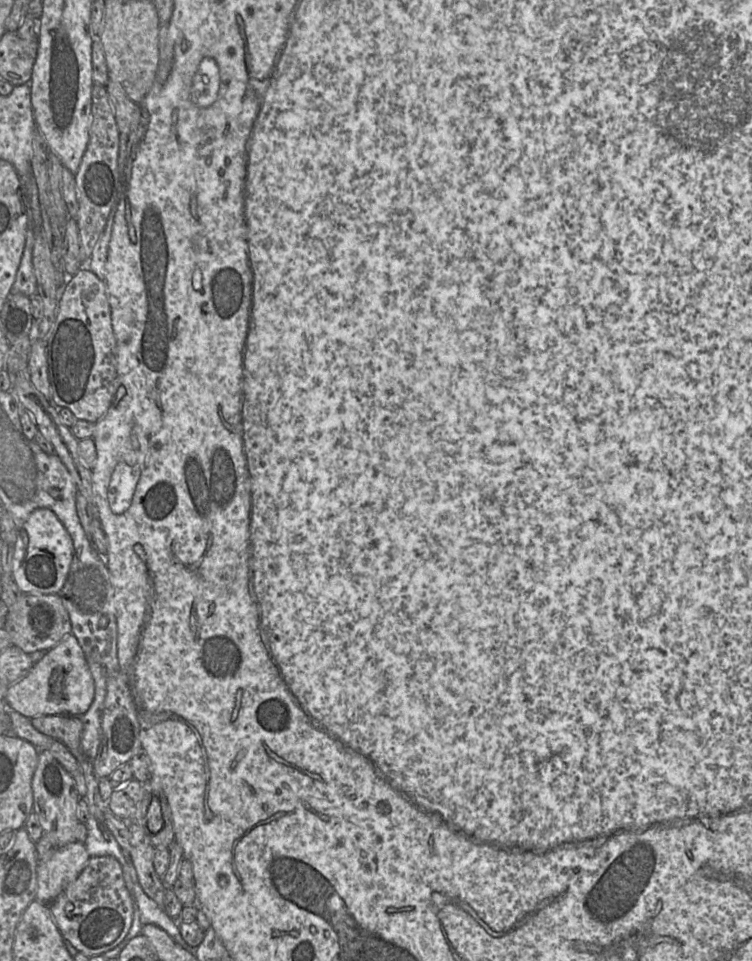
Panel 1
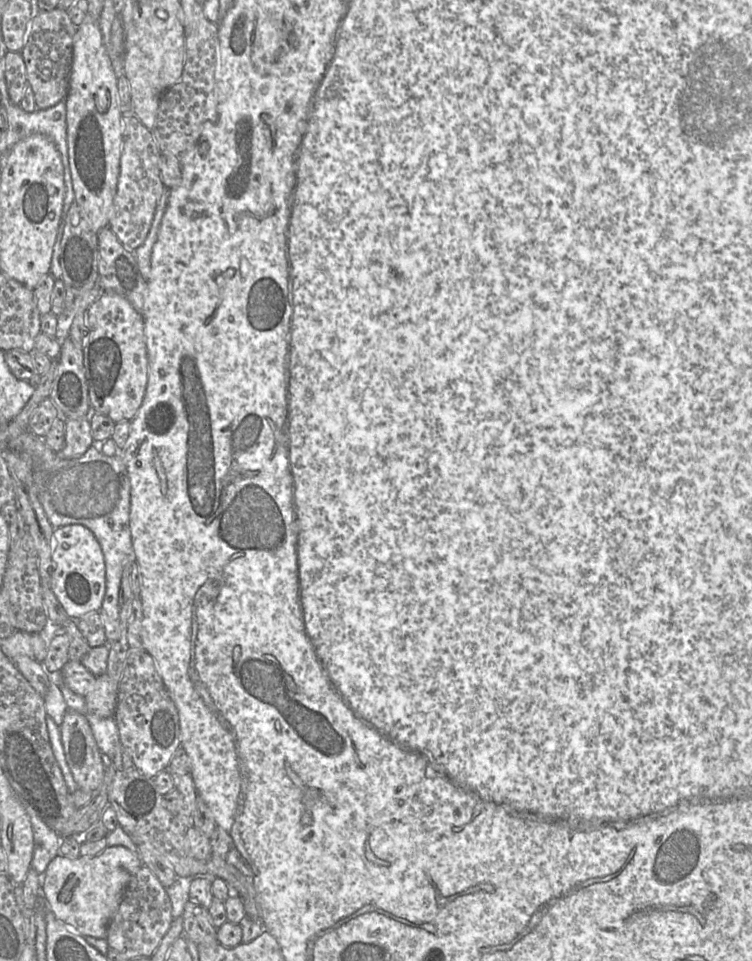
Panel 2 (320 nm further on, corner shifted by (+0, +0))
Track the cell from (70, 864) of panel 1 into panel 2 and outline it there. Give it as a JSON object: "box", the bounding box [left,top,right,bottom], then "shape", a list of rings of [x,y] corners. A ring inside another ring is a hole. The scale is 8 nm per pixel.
{"box":[42,846,143,939],"shape":[[[108,846],[94,857],[69,859],[59,852],[42,874],[42,894],[54,916],[81,936],[106,939],[108,925],[114,916],[131,877],[143,866],[138,854],[123,846]]]}

